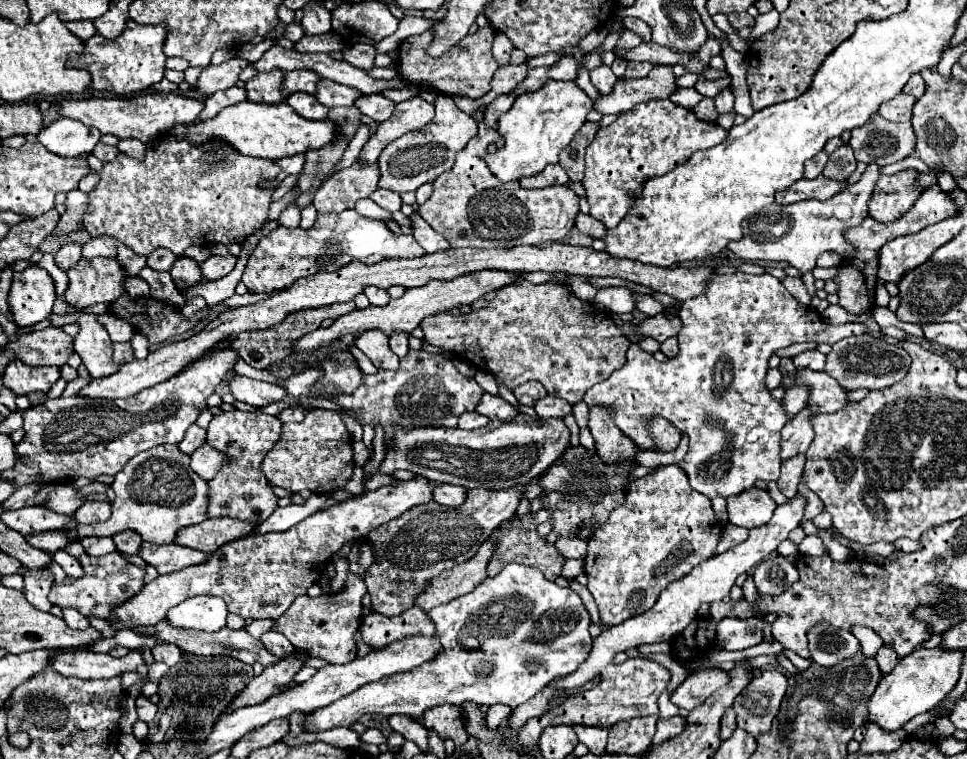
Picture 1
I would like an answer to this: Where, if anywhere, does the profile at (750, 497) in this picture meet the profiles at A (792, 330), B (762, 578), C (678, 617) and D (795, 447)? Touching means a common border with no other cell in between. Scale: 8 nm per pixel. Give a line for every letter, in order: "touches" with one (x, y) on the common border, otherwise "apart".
A: touches (741, 492)
B: apart
C: touches (766, 521)
D: apart

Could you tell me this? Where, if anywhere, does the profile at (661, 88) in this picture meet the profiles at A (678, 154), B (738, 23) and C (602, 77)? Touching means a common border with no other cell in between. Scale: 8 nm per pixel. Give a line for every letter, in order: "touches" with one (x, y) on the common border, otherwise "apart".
A: touches (642, 103)
B: apart
C: touches (611, 90)

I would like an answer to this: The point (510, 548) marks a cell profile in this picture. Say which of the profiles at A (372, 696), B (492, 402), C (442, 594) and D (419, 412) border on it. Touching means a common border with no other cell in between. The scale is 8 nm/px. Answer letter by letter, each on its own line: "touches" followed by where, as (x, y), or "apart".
A: touches (524, 564)
B: apart
C: touches (491, 556)
D: apart

